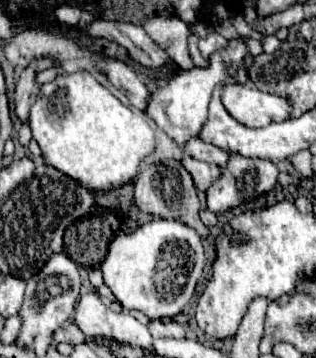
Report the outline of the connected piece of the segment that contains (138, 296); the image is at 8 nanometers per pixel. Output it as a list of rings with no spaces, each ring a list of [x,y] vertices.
[[[152,219],[130,235],[116,235],[100,269],[124,309],[138,309],[150,319],[160,319],[182,313],[190,303],[204,263],[204,247],[194,227],[176,219]]]

